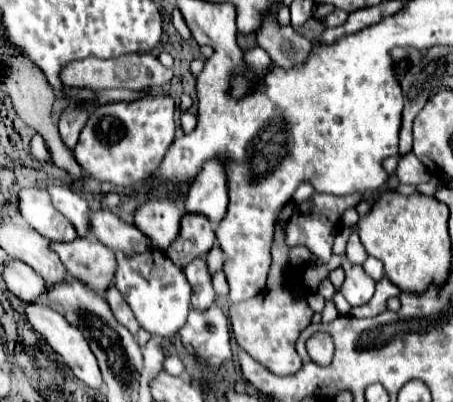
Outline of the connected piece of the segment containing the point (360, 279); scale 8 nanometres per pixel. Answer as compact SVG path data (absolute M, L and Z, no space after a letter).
M344 261L342 267L346 271L346 281L342 285L342 295L346 301L354 307L368 303L368 299L374 295L374 281L364 273L362 267L356 267L350 261Z

